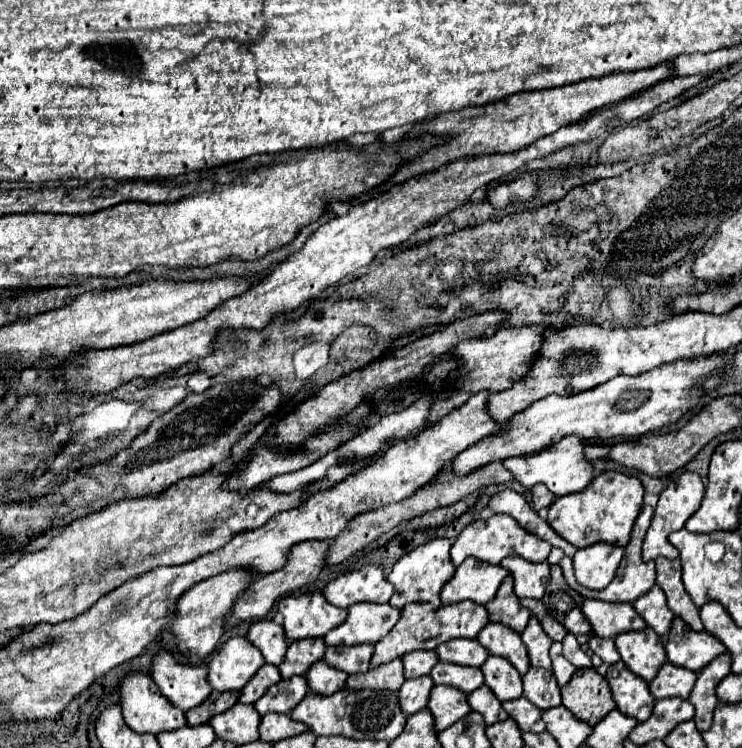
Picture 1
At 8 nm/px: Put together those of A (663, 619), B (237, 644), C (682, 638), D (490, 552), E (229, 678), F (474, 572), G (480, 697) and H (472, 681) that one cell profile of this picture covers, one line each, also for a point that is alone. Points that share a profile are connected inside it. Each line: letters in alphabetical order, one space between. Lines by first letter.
A
B E
C
D
F
G
H

